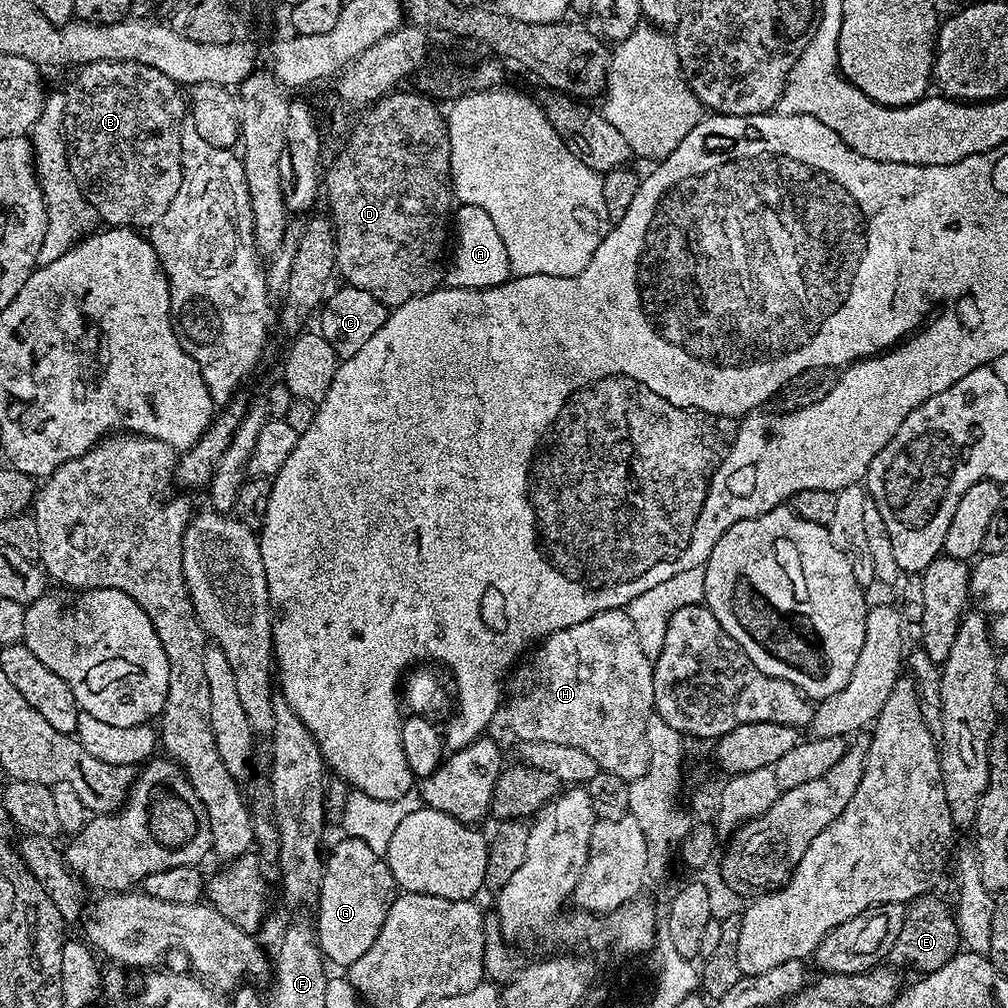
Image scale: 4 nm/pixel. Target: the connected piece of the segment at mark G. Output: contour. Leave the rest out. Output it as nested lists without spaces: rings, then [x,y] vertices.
[[[345,835],[343,839],[333,846],[332,853],[329,856],[327,853],[323,861],[320,910],[314,919],[314,927],[325,961],[329,965],[347,966],[358,962],[358,958],[374,946],[374,938],[378,938],[382,922],[386,922],[386,914],[398,895],[398,889],[385,857],[374,854],[362,838]]]

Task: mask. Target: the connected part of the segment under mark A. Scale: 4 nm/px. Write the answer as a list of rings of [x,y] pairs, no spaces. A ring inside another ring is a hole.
[[[460,204],[454,212],[454,247],[446,264],[447,287],[493,288],[510,279],[513,272],[510,258],[506,258],[506,242],[502,242],[502,236],[494,230],[490,214],[478,206]]]

